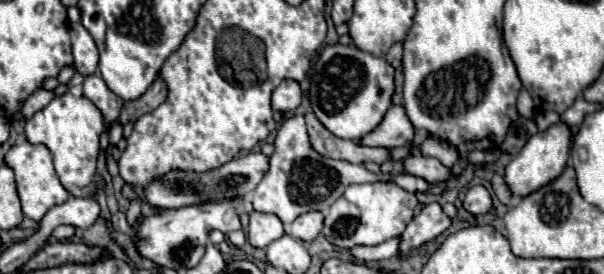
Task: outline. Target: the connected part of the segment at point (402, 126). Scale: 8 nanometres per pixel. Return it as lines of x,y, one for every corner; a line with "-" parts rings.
390,106
386,116
382,118
382,122
378,124
378,128
368,132
368,136
364,136
360,140
360,144
390,150
390,148
398,148
398,146
408,144
412,140
412,136
414,136
414,128
412,128
410,120
406,118
404,108

